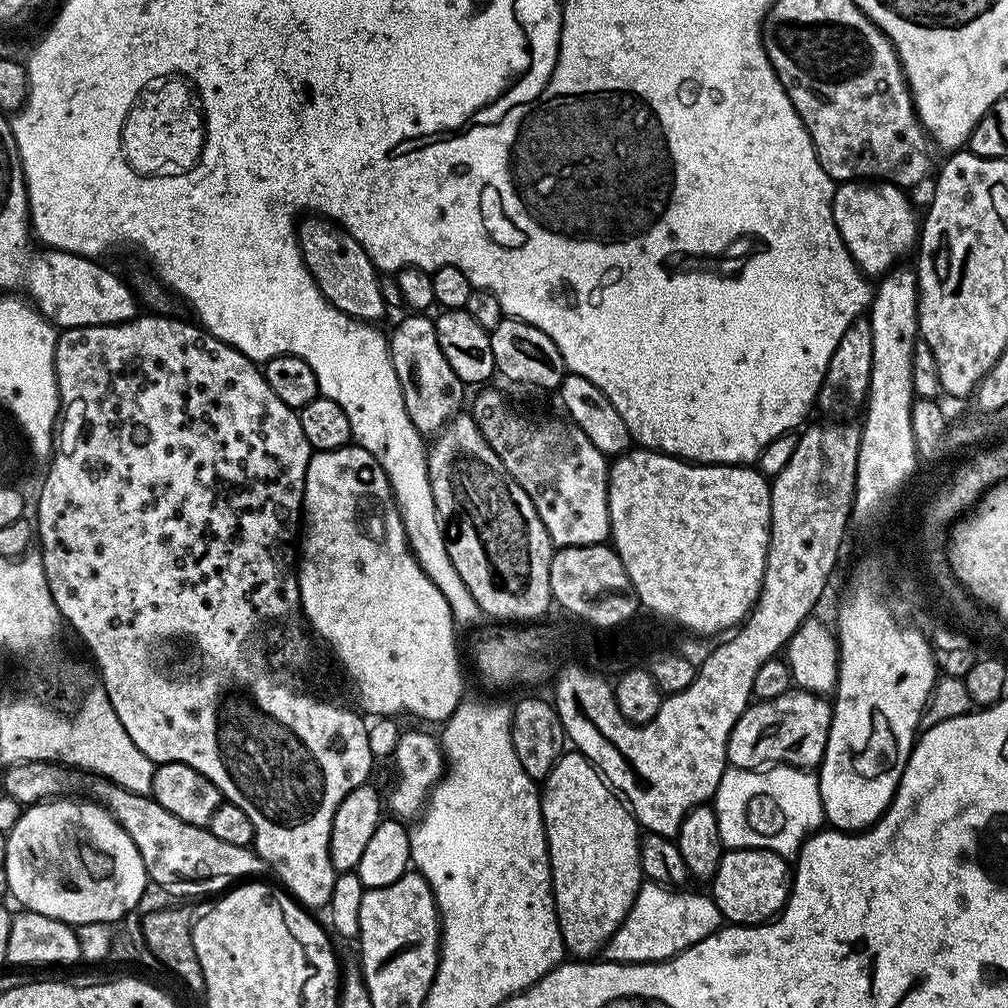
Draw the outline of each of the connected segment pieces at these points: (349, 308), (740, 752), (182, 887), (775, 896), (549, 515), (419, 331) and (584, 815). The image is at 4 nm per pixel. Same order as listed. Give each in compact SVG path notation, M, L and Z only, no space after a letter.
M304 218L298 224L300 253L320 295L337 313L356 320L380 320L386 315L378 269L345 228L327 218Z
M789 690L769 700L757 699L749 703L730 734L728 763L734 768L753 770L768 765L815 769L824 757L831 721L831 703L815 692Z
M103 778L89 779L87 795L101 804L119 824L128 831L138 854L142 854L149 881L164 887L170 893L185 896L204 896L207 892L220 894L225 891L224 880L240 882L245 878L260 878L266 872L264 859L252 846L233 846L214 838L207 828L190 826L182 818L174 818L170 810L162 810L151 795L134 794L122 786Z
M734 848L725 851L718 870L710 881L710 887L711 903L718 906L721 917L729 925L762 924L773 919L788 900L788 894L792 890L792 872L789 861L768 848Z
M485 387L483 390L485 392L480 392L476 396L476 401L473 402L472 408L470 408L470 414L474 418L474 422L478 426L478 430L482 430L482 438L486 438L486 442L490 446L490 450L494 450L494 454L498 454L498 458L502 458L502 466L506 466L506 470L510 474L510 478L514 478L514 482L518 482L518 486L522 486L522 490L526 490L526 494L530 494L530 502L534 502L534 510L538 510L538 518L542 518L542 526L546 526L546 534L552 540L553 545L556 548L569 548L570 546L590 546L591 544L602 544L605 543L609 539L610 536L610 525L608 523L608 469L610 467L610 460L605 453L600 452L598 450L598 446L594 446L594 442L590 442L590 438L586 438L586 434L582 434L582 430L577 426L577 424L573 424L571 420L567 418L561 418L559 420L556 416L527 416L524 412L519 412L516 408L511 408L508 405L508 400L503 396L500 392L495 392L494 389Z
M408 314L408 317L387 337L388 353L398 374L406 414L422 434L435 434L461 411L466 385L450 370L446 354L438 346L436 321L428 314Z
M575 750L565 751L550 774L542 781L540 798L544 833L548 839L548 861L552 871L552 897L565 949L576 958L592 958L601 951L608 939L626 918L636 900L642 883L639 848L642 836L635 816L627 803L610 787L594 765Z

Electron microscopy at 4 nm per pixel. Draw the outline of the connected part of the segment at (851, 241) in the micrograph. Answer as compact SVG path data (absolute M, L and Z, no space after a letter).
M859 180L841 183L833 191L832 217L838 226L838 234L852 255L852 261L865 276L883 277L885 272L901 263L900 256L906 255L911 248L913 251L918 240L918 212L916 216L908 196L899 184Z

